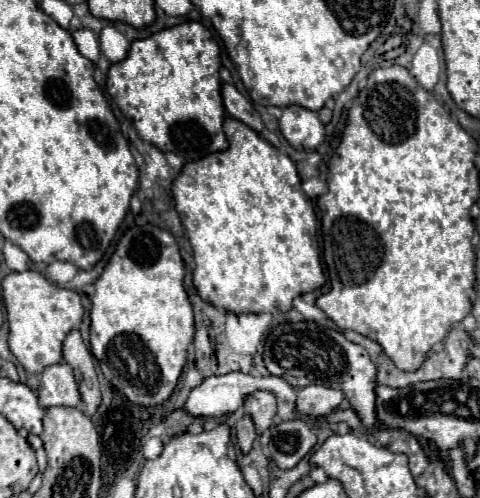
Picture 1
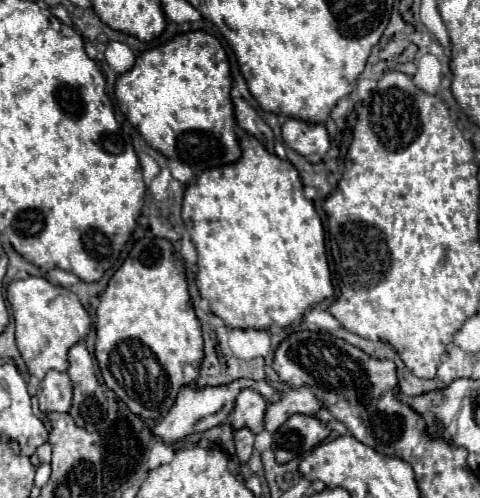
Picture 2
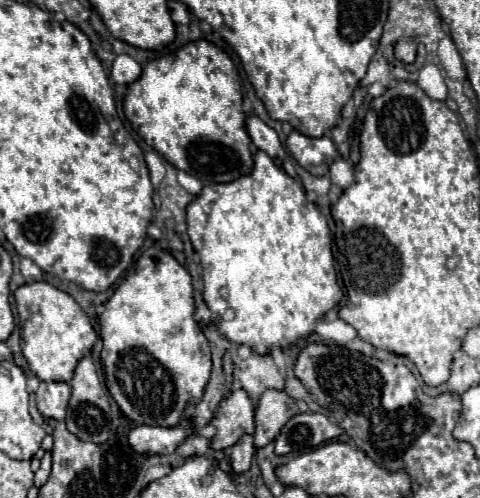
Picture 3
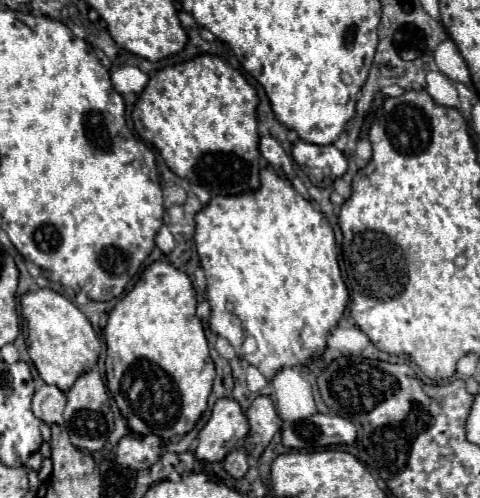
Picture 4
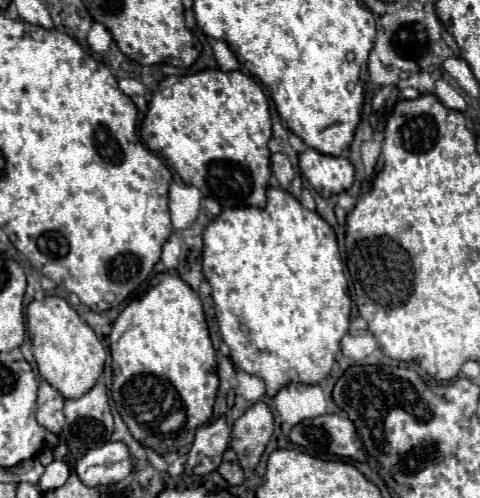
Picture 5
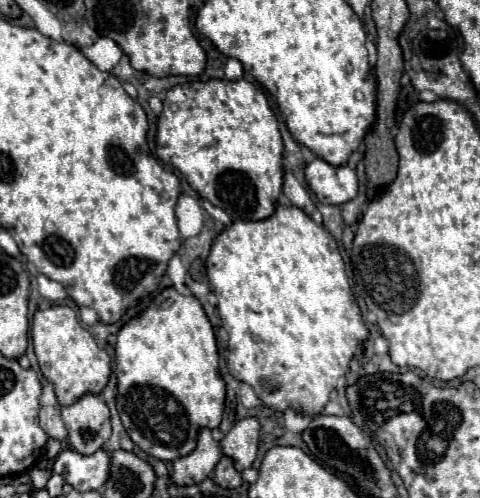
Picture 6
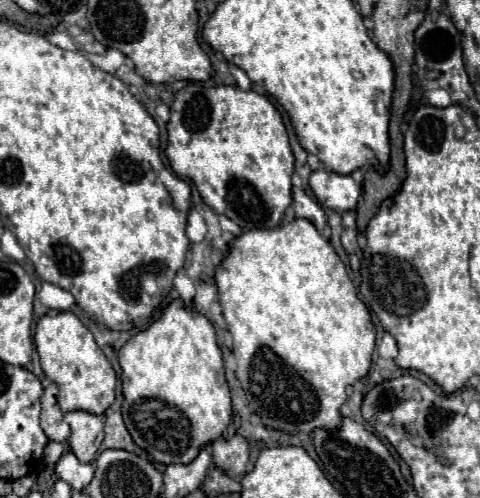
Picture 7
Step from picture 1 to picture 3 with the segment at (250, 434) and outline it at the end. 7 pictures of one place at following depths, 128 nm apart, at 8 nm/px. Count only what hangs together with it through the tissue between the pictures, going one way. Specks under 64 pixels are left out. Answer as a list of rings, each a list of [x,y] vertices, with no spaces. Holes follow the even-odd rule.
[[[246,434],[246,436],[242,436],[242,438],[230,448],[230,462],[232,462],[232,470],[234,470],[236,474],[246,472],[246,470],[250,468],[250,464],[252,464],[252,456],[254,456],[254,452],[256,452],[252,440],[254,440],[254,438],[252,438],[250,434]]]

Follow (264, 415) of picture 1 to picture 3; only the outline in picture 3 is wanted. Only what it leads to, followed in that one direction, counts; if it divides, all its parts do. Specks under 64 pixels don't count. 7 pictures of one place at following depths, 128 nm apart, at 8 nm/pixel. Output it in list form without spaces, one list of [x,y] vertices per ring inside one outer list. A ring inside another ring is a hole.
[[[244,390],[232,392],[232,396],[220,400],[210,424],[216,428],[210,446],[214,450],[226,450],[244,434],[254,434],[254,402]]]

